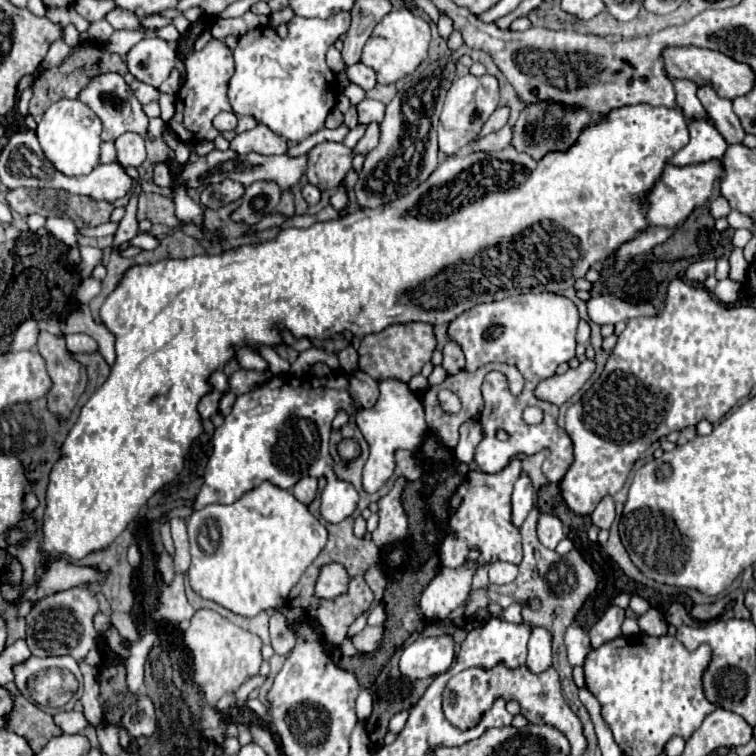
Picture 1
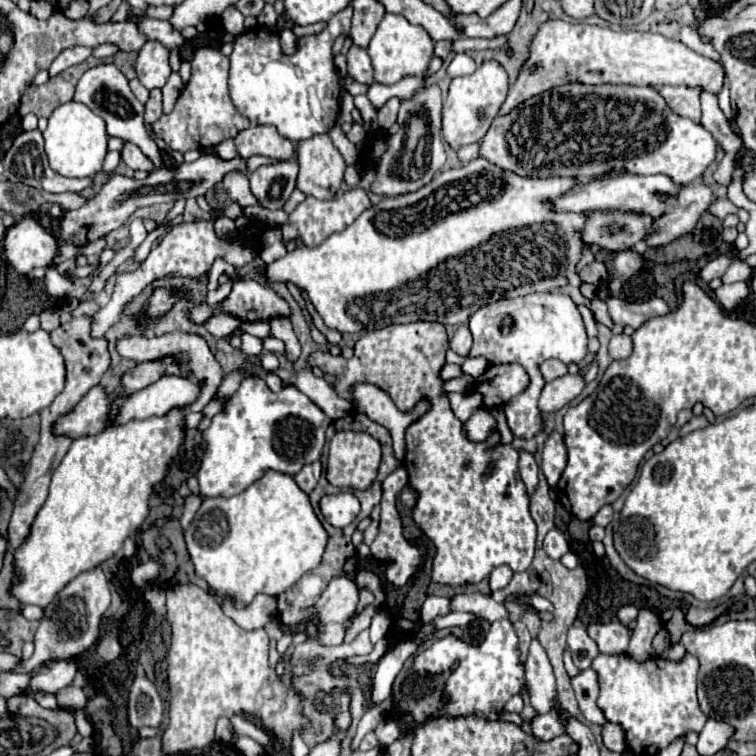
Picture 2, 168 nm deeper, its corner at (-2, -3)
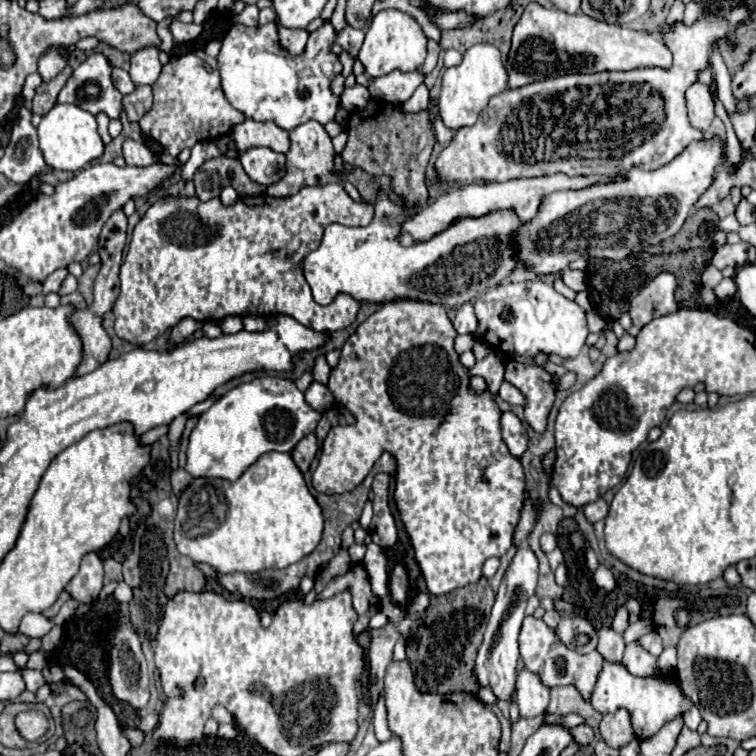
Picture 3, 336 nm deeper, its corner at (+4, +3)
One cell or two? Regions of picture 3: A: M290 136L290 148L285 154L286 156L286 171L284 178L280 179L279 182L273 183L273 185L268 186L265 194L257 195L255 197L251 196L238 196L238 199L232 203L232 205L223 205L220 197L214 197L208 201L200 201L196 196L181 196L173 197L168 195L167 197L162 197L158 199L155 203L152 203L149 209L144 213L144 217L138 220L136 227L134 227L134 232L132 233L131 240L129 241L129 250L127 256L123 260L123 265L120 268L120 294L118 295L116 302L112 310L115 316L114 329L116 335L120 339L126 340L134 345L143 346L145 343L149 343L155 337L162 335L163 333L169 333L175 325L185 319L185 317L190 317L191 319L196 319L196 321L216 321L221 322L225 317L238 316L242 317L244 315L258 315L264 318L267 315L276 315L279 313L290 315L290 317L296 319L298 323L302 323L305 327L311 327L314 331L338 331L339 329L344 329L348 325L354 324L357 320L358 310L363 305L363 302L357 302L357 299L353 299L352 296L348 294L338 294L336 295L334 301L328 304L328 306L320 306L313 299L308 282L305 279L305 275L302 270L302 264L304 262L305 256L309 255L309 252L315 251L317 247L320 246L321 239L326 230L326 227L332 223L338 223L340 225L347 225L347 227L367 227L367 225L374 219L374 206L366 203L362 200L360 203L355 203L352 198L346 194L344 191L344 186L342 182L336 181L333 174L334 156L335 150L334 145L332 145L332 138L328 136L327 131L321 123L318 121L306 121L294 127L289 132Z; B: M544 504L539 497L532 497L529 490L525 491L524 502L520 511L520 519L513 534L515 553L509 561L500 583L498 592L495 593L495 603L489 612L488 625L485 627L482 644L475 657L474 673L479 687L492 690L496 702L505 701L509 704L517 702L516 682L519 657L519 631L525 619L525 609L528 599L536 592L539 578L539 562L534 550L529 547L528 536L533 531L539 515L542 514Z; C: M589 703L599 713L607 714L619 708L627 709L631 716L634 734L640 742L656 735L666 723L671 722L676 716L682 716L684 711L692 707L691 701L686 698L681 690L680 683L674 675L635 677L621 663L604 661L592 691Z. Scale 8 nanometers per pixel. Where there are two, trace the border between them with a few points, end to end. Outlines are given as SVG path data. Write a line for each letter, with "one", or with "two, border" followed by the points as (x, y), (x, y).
A: two, border (335, 181), (302, 186), (295, 193), (288, 196), (265, 194)
B: one
C: one

